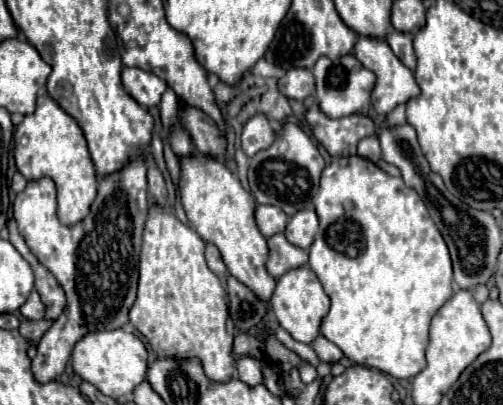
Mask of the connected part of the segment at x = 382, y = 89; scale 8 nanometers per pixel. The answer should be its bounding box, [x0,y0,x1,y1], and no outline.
[354,37,420,115]

